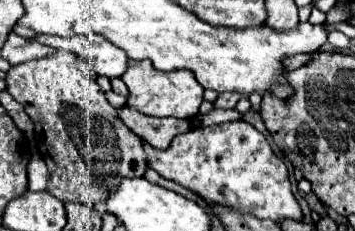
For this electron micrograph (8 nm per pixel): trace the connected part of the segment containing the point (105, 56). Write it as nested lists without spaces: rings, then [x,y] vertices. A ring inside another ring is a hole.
[[[37,35],[35,39],[41,45],[53,49],[65,49],[77,53],[79,57],[87,59],[93,65],[97,75],[105,75],[109,79],[121,77],[127,69],[129,57],[125,57],[125,51],[99,35],[77,35],[71,39],[61,39],[55,35]]]

